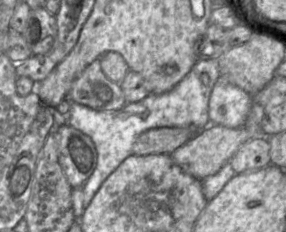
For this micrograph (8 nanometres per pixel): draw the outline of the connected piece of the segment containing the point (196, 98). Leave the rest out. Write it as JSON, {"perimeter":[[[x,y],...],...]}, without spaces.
{"perimeter":[[[217,59],[198,60],[189,73],[170,91],[150,94],[143,100],[126,103],[119,110],[96,111],[85,105],[71,102],[69,125],[91,138],[97,151],[96,167],[82,186],[83,207],[88,207],[103,182],[130,155],[137,137],[143,132],[161,127],[196,127],[205,129],[212,124],[208,105],[212,89],[220,76]]]}

